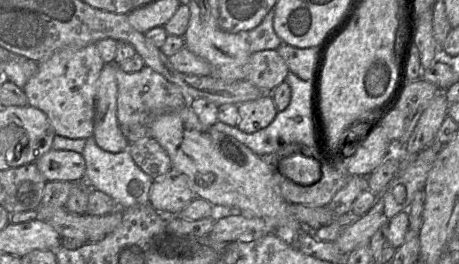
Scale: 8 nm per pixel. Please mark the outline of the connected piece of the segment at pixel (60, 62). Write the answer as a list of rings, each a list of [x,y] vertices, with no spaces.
[[[95,44],[78,49],[58,50],[51,57],[39,63],[37,72],[25,84],[23,91],[27,96],[28,105],[46,114],[56,135],[70,139],[87,139],[93,136],[96,85],[104,65]]]

